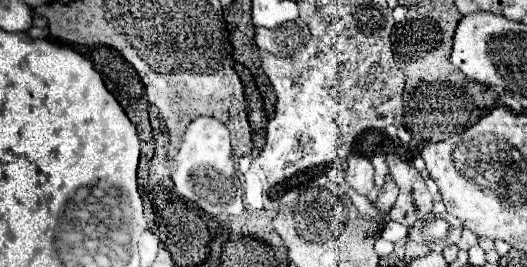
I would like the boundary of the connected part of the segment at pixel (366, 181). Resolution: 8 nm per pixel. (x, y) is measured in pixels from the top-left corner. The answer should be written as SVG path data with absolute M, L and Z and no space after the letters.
M350 156L346 168L346 184L356 192L370 192L374 188L374 168L364 156Z

